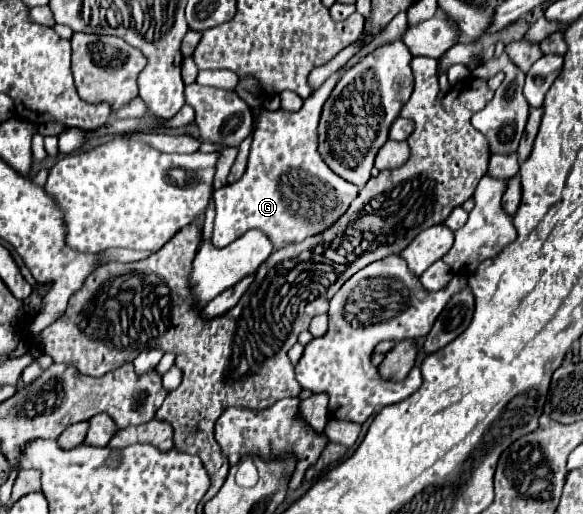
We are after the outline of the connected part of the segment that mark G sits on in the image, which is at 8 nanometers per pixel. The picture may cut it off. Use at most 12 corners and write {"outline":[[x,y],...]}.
{"outline":[[333,73],[295,113],[259,109],[211,243],[323,233],[359,187],[317,153]]}

